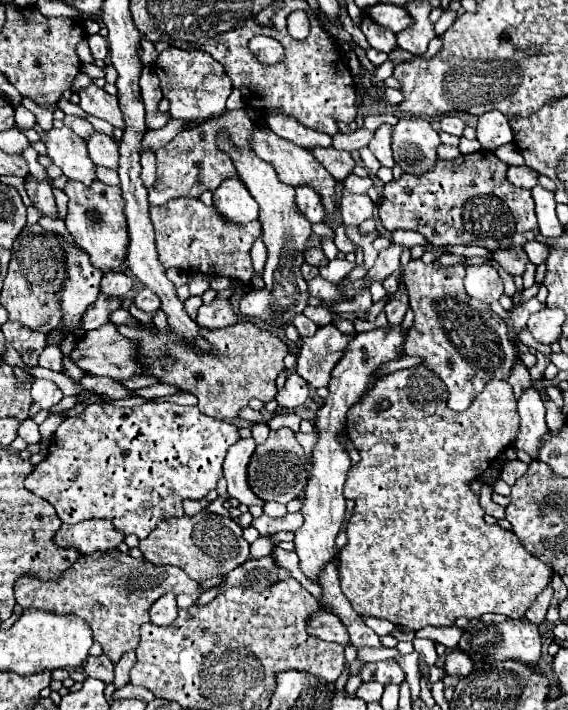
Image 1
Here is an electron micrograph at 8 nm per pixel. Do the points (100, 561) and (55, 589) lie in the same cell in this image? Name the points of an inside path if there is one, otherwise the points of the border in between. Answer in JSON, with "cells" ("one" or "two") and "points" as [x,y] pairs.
{"cells":"one","points":[[78,573]]}

